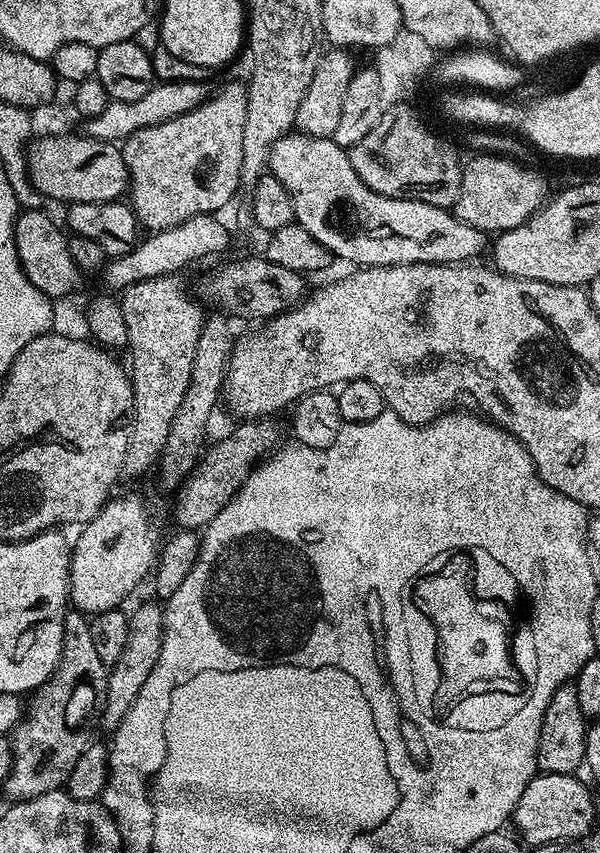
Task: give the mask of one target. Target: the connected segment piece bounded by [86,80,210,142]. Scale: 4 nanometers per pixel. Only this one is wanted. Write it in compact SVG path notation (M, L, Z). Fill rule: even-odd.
M187 80L186 82L159 82L153 84L142 98L134 98L134 102L122 102L121 100L109 100L106 110L102 114L91 117L87 121L87 135L95 140L107 140L109 142L123 142L130 134L138 130L146 130L146 126L158 126L162 122L170 122L170 118L178 118L187 112L193 112L200 104L203 104L210 95L209 85L203 80Z

